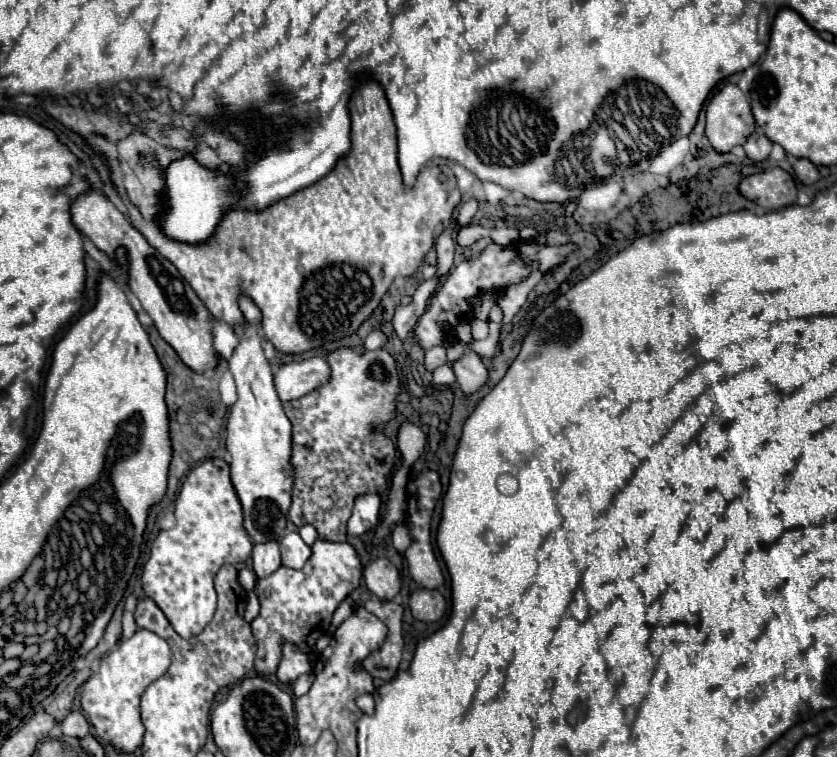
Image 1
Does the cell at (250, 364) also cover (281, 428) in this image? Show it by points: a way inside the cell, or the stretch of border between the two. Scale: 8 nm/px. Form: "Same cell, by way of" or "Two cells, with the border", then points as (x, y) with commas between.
Same cell, by way of (263, 375), (267, 388), (260, 402), (274, 421), (282, 426)

